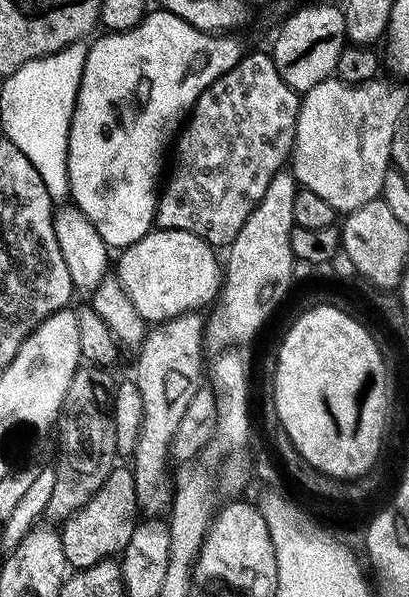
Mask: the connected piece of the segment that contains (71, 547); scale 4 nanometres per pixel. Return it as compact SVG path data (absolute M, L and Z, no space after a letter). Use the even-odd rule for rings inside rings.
M116 466L111 476L101 485L101 489L86 503L81 510L76 511L66 520L61 531L61 545L65 549L65 557L72 568L82 569L92 567L102 559L110 559L122 552L126 543L133 535L141 512L139 502L135 499L135 477L130 466Z

